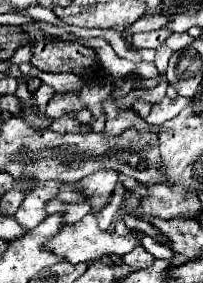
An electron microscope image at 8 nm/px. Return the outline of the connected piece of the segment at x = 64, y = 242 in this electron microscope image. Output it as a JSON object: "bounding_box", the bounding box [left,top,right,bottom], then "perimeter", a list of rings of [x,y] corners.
{"bounding_box":[44,215,140,263],"perimeter":[[[86,215],[78,223],[64,225],[44,247],[48,251],[60,255],[68,263],[88,263],[98,261],[106,255],[126,255],[130,253],[140,239],[132,233],[126,237],[112,235],[108,231],[100,231],[94,215]]]}

